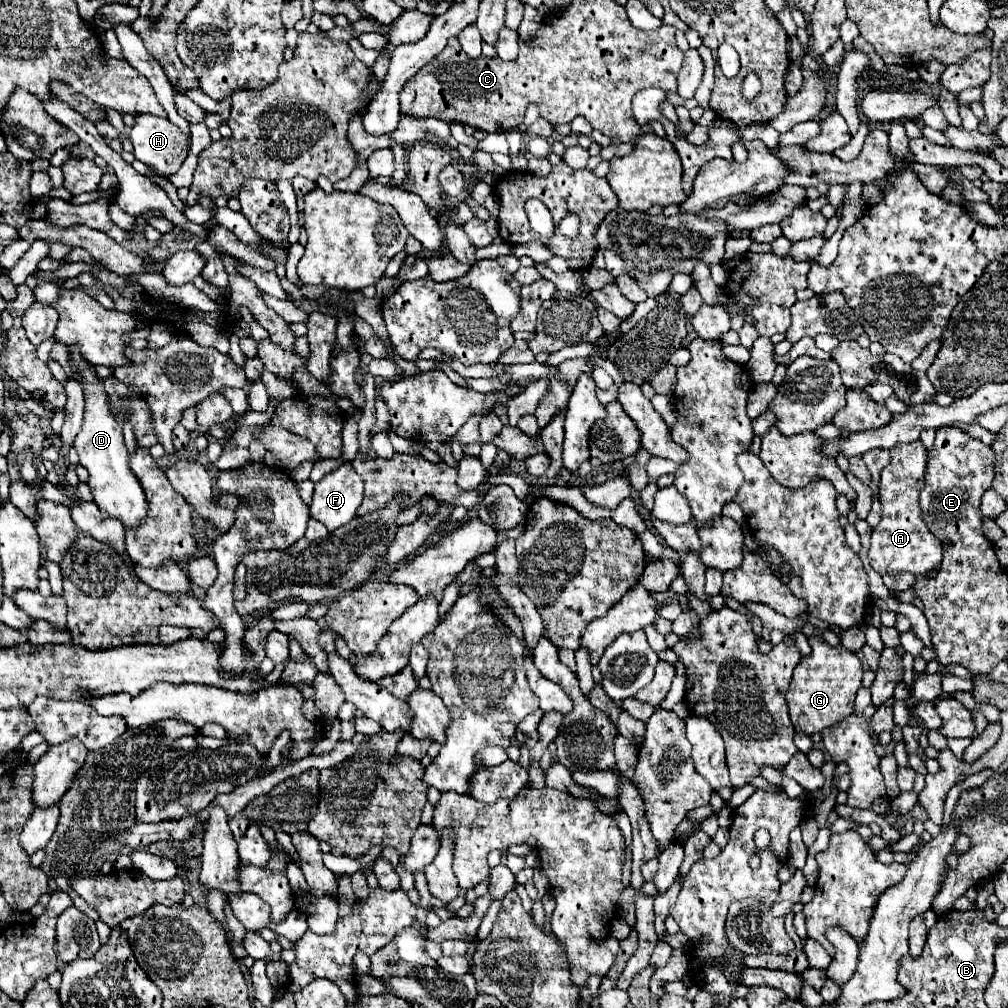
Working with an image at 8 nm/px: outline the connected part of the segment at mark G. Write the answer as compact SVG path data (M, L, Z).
M818 635L810 637L812 655L800 659L794 669L790 689L786 691L786 701L790 709L790 719L796 731L812 735L824 731L828 725L836 725L840 719L854 711L856 691L862 685L862 661L856 653L846 647L830 647Z

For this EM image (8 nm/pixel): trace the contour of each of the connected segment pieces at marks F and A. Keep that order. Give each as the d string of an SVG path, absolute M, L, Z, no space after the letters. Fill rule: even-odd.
M344 463L316 483L310 515L326 525L328 531L336 531L356 515L362 501L362 491L362 477L352 469L350 463Z
M922 441L898 443L890 449L892 459L888 467L880 473L880 503L882 519L872 529L870 541L870 567L880 575L896 577L904 571L915 575L924 575L930 569L938 569L942 561L942 543L936 539L922 517L920 511L920 487L924 487L926 471L926 449Z

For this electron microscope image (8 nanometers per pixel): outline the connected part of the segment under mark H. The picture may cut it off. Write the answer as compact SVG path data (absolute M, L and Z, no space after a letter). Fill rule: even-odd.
M138 115L130 139L136 159L150 165L160 177L176 173L190 149L184 135L168 119L156 115Z

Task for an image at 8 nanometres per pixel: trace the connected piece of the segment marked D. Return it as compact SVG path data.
M70 347L72 355L72 367L80 371L76 379L84 385L84 397L86 397L86 413L84 413L84 425L80 433L74 439L74 449L80 455L80 465L88 469L88 487L94 495L94 503L104 511L104 515L110 515L118 519L124 529L136 529L148 515L148 499L144 495L144 489L140 487L140 481L132 473L128 465L128 453L122 437L122 427L116 423L112 413L108 411L106 393L102 387L102 381L94 375L90 369L90 363L82 357L78 347Z

